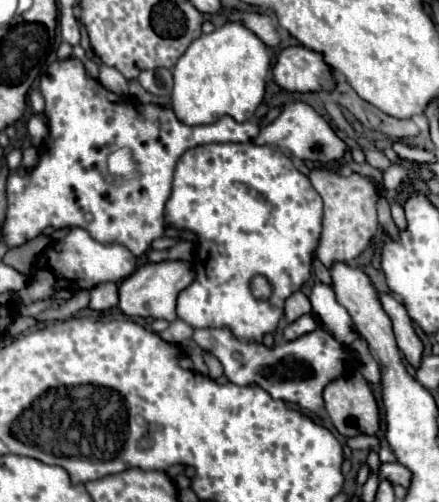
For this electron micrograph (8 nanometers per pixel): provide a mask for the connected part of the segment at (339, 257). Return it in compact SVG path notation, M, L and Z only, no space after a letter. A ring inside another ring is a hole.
M314 167L308 179L324 201L322 233L316 249L318 259L326 267L330 267L334 261L352 261L370 245L372 237L378 231L378 217L376 217L376 203L380 199L378 187L360 173L344 177L328 167Z

